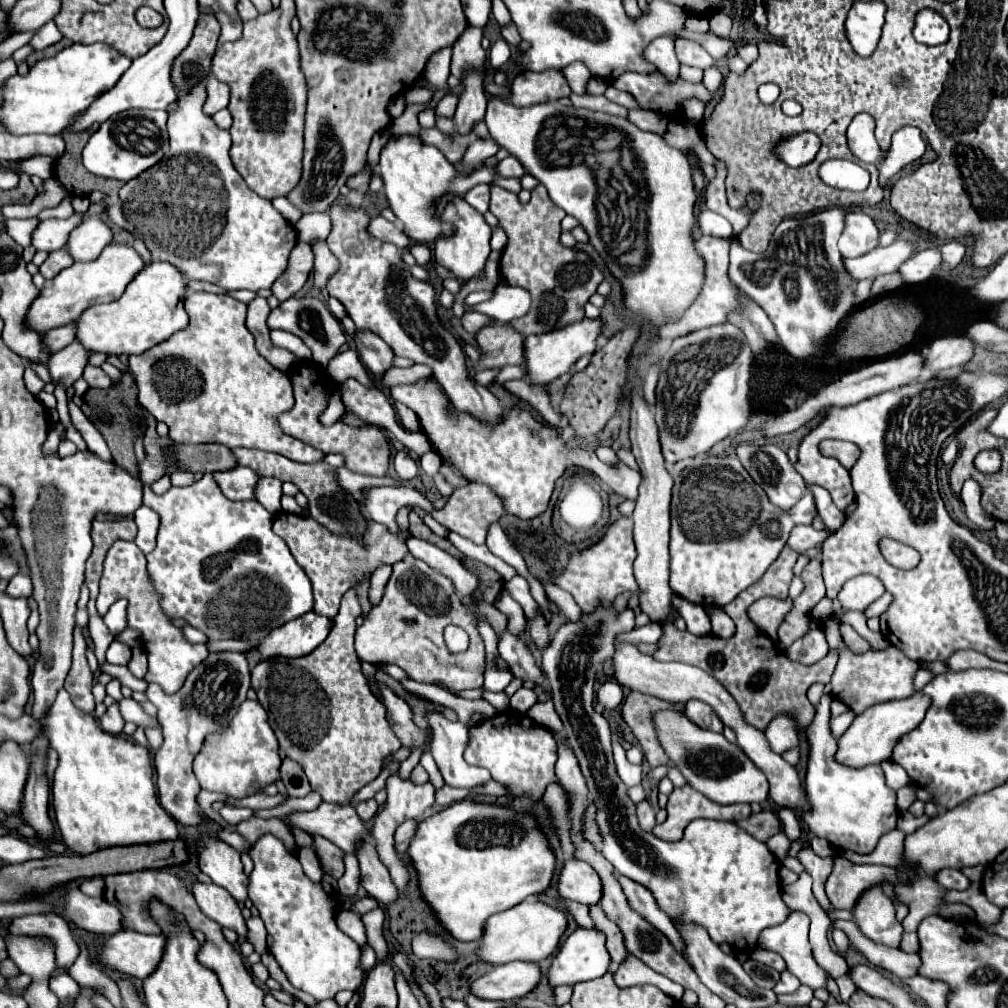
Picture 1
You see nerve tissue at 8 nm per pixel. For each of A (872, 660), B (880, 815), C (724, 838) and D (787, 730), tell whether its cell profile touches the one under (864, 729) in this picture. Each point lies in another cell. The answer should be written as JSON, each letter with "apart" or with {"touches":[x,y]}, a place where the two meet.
{"A":{"touches":[886,701]},"B":{"touches":[847,765]},"C":"apart","D":"apart"}

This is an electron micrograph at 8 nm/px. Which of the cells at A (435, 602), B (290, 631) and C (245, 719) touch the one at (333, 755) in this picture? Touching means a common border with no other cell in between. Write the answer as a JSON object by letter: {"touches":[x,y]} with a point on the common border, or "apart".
{"A":{"touches":[354,645]},"B":{"touches":[303,654]},"C":{"touches":[270,725]}}

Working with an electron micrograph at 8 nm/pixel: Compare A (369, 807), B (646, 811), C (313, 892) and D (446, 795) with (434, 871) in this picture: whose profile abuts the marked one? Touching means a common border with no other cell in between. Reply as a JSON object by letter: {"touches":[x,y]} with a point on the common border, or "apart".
{"A":"apart","B":"apart","C":"apart","D":{"touches":[458,801]}}

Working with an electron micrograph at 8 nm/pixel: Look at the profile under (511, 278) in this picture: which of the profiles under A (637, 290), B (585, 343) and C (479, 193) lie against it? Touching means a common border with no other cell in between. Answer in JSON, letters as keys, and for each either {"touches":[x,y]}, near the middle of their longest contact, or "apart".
{"A":{"touches":[551,200]},"B":{"touches":[554,329]},"C":{"touches":[490,197]}}

